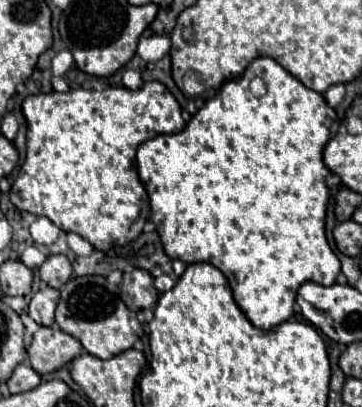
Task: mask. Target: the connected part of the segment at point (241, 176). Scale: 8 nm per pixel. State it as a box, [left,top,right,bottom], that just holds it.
[137,58,341,328]

